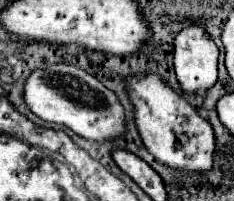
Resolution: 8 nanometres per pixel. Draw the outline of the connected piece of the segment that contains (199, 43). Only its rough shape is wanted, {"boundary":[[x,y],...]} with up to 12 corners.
{"boundary":[[204,26],[174,38],[184,92],[218,80],[218,46]]}

